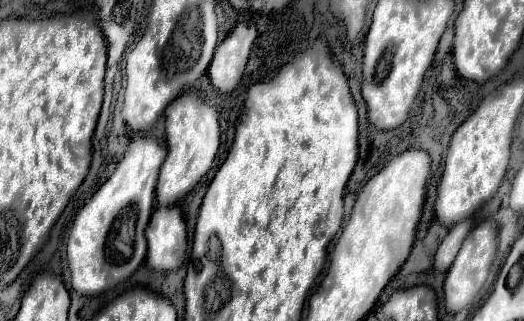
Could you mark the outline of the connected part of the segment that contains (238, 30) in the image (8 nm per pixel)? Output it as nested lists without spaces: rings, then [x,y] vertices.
[[[237,23],[223,43],[217,45],[213,61],[207,69],[215,91],[227,95],[237,87],[255,37],[257,29],[251,23]]]

